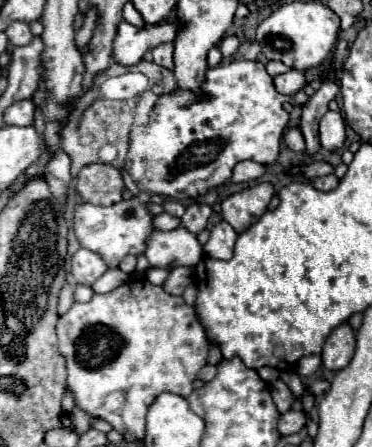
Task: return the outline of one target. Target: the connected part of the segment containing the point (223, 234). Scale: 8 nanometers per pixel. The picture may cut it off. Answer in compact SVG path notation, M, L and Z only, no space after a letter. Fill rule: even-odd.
M221 220L213 230L209 240L203 246L203 252L211 258L219 258L219 260L229 260L233 256L233 246L237 240L237 232L231 228L231 224L227 224L225 220Z

